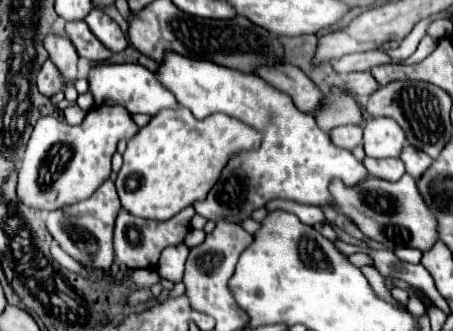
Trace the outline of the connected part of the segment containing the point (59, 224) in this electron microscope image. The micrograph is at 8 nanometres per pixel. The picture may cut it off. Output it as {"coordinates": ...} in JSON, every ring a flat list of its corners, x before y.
{"coordinates":[[105,179,101,187,89,197,79,203,73,203,71,207,61,207,55,211,47,211,45,225,53,239,77,261,89,267,97,267,103,271,109,271,113,265,113,225,115,215,121,211,121,203,115,191,115,183,111,179]]}

